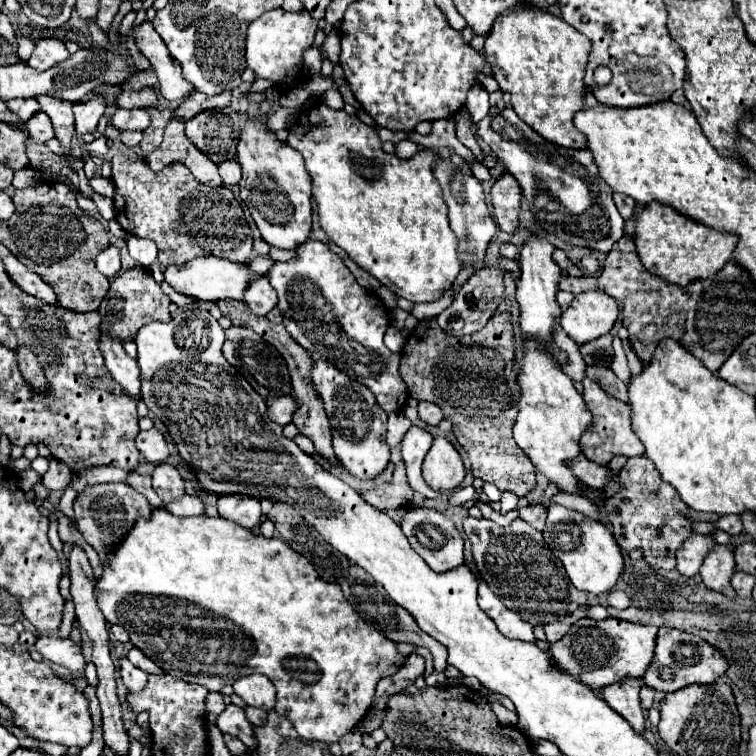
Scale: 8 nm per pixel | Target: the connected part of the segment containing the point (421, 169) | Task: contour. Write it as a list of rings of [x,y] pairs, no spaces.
[[[324,104],[302,116],[302,124],[290,130],[288,144],[304,156],[306,172],[312,178],[312,196],[318,206],[320,226],[326,236],[340,246],[350,260],[374,276],[382,286],[410,302],[434,302],[456,280],[462,270],[456,254],[456,234],[448,224],[448,206],[432,174],[436,156],[430,150],[418,152],[410,160],[382,152],[382,142],[372,126],[362,124],[344,110],[332,110]]]

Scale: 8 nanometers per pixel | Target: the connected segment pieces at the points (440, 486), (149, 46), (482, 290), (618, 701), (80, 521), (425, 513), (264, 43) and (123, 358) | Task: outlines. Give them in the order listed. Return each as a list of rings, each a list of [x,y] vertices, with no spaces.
[[[436,436],[422,468],[426,484],[436,492],[454,490],[464,480],[464,464],[458,450],[444,438]]]
[[[142,22],[134,30],[134,38],[140,46],[140,52],[150,60],[158,76],[162,98],[166,98],[168,102],[180,102],[184,96],[194,92],[194,86],[188,80],[184,80],[180,64],[170,56],[166,44],[152,28],[152,22]]]
[[[486,266],[474,272],[456,294],[456,300],[452,302],[452,306],[438,316],[440,328],[454,336],[466,336],[482,330],[486,322],[496,314],[496,308],[502,302],[502,292],[504,292],[504,272],[498,266]]]
[[[628,680],[622,684],[606,686],[600,692],[600,696],[612,710],[622,714],[622,718],[626,718],[638,734],[644,734],[646,732],[646,718],[644,718],[644,710],[640,706],[640,700],[638,700],[640,686],[642,686],[640,680],[634,680],[634,682]]]
[[[110,482],[110,484],[88,486],[84,492],[80,492],[74,502],[74,512],[76,512],[76,526],[78,526],[80,534],[98,552],[102,564],[106,564],[108,554],[122,542],[124,534],[128,534],[128,530],[132,530],[132,526],[136,524],[138,518],[150,518],[152,508],[150,508],[148,500],[140,492],[130,488],[128,484]]]
[[[412,508],[406,512],[402,518],[402,532],[408,538],[410,546],[424,558],[424,562],[434,570],[434,572],[446,572],[452,570],[460,564],[464,564],[464,540],[460,532],[456,530],[454,522],[446,518],[444,514],[430,510],[430,508]]]
[[[282,8],[264,12],[260,18],[248,24],[246,32],[246,62],[254,70],[256,78],[266,78],[274,82],[284,82],[286,86],[298,84],[302,52],[310,48],[316,34],[316,20],[304,10],[300,14],[286,12]]]
[[[100,328],[100,336],[102,336],[100,352],[104,354],[108,372],[130,396],[140,400],[140,370],[136,366],[136,360],[124,352],[122,342],[118,338],[104,334],[102,328]]]

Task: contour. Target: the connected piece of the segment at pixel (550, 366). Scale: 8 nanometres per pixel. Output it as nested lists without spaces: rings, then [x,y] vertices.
[[[524,338],[524,360],[520,366],[520,402],[518,418],[514,424],[514,440],[532,460],[538,472],[554,482],[562,492],[578,494],[580,482],[564,464],[580,454],[580,436],[590,424],[590,412],[572,380],[546,356],[532,338]]]

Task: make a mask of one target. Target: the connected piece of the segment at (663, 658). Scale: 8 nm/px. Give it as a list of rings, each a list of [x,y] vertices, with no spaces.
[[[660,628],[656,638],[654,660],[642,680],[646,686],[654,690],[676,692],[690,684],[714,684],[726,670],[728,670],[728,660],[724,658],[724,654],[720,654],[720,650],[712,648],[708,642],[682,630]]]

